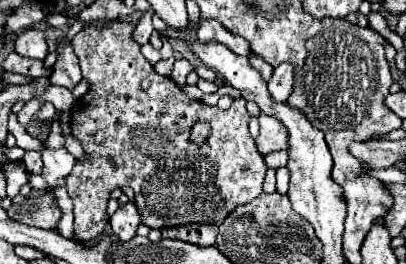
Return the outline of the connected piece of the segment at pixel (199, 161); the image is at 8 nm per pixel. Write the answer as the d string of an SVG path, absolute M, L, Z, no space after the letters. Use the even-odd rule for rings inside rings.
M113 21L101 27L83 29L77 33L71 44L78 58L83 77L91 83L89 91L77 99L71 111L73 135L81 141L87 159L75 163L67 177L67 191L73 199L74 232L87 243L103 235L107 217L107 201L115 188L129 186L135 191L137 211L141 223L151 229L179 227L189 223L211 223L219 225L223 219L239 205L253 201L261 193L265 163L263 155L255 151L255 141L249 133L249 113L245 109L245 99L235 99L229 109L209 107L203 101L189 99L183 89L175 85L173 79L161 77L153 71L153 65L141 55L139 45L133 41L135 23ZM149 79L151 87L141 91L141 81ZM195 123L209 123L211 137L207 145L191 145L189 133Z

